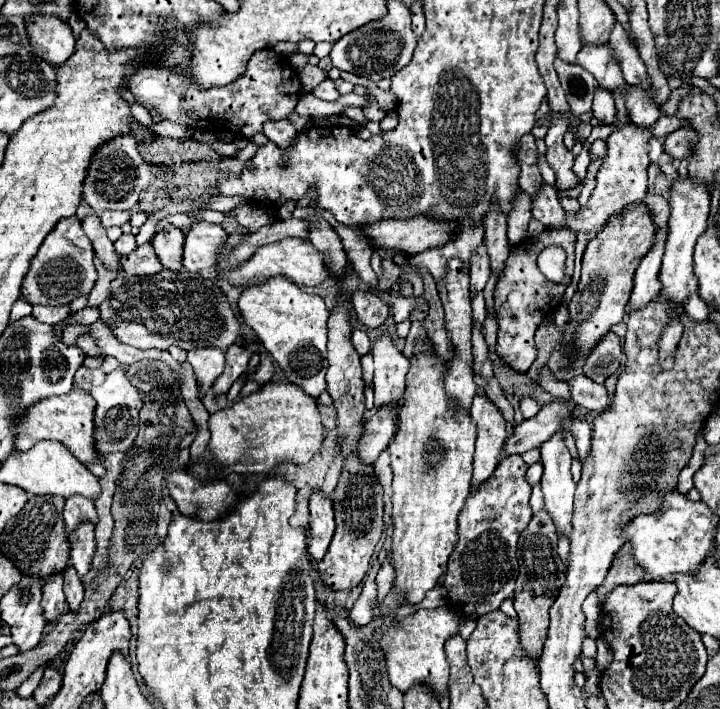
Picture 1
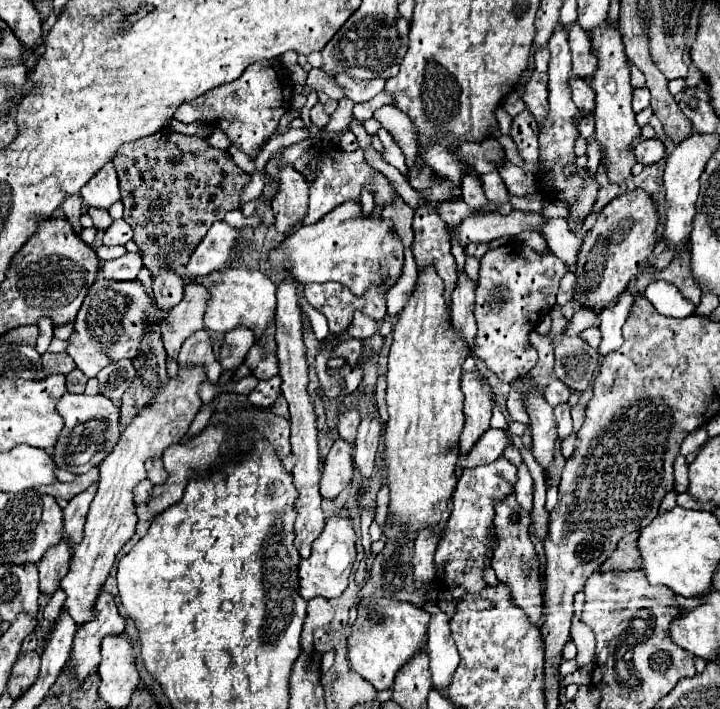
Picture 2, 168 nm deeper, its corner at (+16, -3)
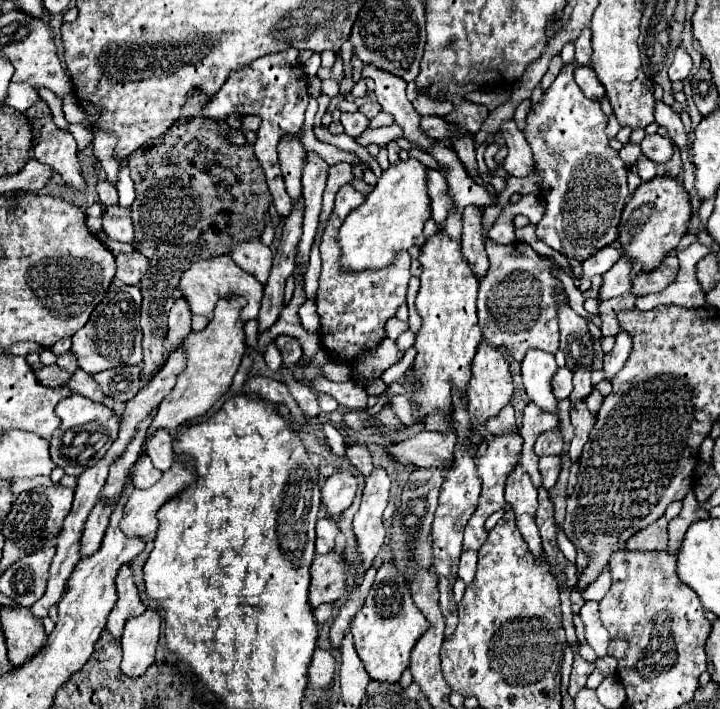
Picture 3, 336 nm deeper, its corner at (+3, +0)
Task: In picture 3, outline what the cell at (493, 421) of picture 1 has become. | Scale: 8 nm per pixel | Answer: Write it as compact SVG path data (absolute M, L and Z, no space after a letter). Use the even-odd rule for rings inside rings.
M481 342L481 348L477 348L477 356L473 360L473 380L469 382L469 416L471 416L471 424L479 424L485 426L485 422L493 416L497 416L497 412L501 412L501 408L505 408L509 404L513 396L513 382L511 382L511 372L509 372L509 364L503 358L501 352L497 352L495 348L491 348L489 344Z

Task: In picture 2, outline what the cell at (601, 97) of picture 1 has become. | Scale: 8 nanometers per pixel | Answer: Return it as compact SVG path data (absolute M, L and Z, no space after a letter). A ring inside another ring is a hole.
M570 77L570 89L572 89L572 99L574 103L586 113L594 109L594 91L586 79L580 77Z

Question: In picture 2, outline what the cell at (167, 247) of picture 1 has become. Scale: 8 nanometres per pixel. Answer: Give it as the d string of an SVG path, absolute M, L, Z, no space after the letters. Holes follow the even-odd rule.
M164 271L156 277L152 277L152 287L156 295L156 305L162 311L170 311L176 307L184 297L184 281L174 271Z

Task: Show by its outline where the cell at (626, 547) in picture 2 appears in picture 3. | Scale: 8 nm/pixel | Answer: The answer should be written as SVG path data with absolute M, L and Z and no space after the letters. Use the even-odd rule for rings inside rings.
M661 516L661 520L649 524L649 528L639 530L631 540L627 540L627 548L639 550L639 552L663 552L667 550L667 518Z

